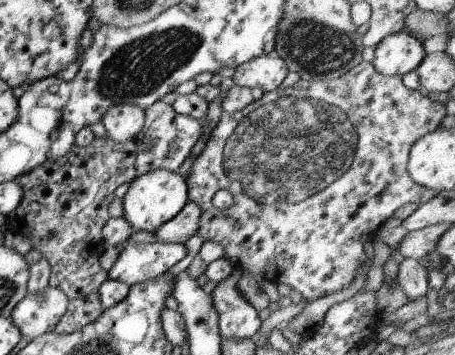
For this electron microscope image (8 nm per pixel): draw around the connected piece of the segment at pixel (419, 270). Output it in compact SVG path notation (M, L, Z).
M400 259L396 280L402 290L403 301L425 298L428 289L426 272L424 265L421 265L418 260Z

